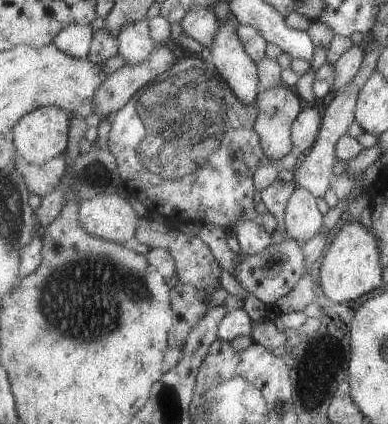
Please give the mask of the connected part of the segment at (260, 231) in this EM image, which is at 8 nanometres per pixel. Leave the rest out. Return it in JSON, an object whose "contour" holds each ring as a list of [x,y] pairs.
{"contour":[[[236,220],[234,222],[235,237],[239,245],[240,251],[244,254],[259,254],[262,250],[266,250],[272,242],[272,233],[268,232],[264,226],[261,226],[256,220]]]}

